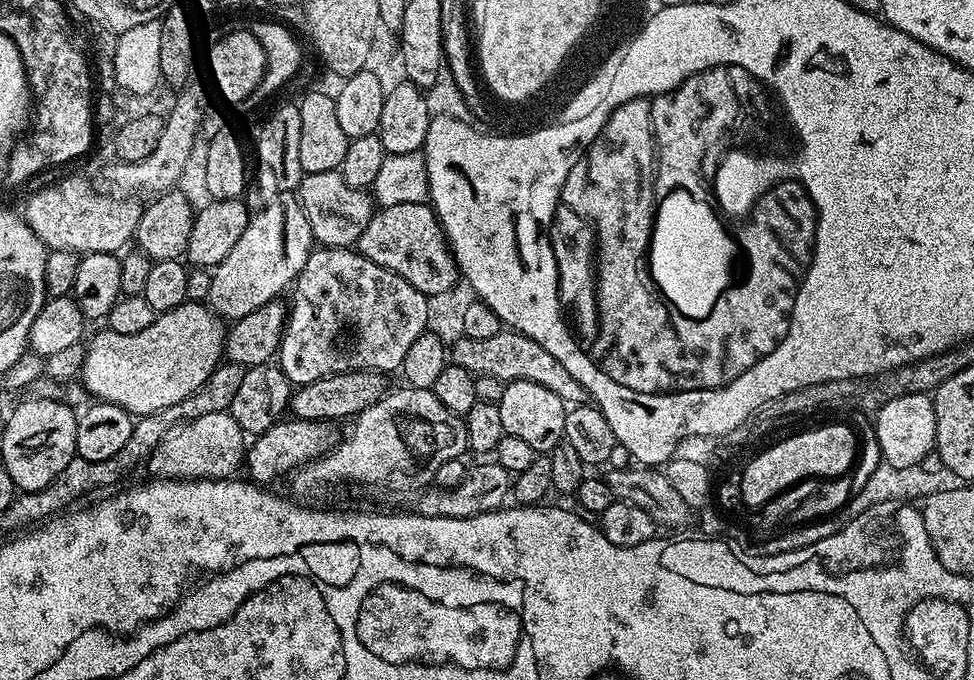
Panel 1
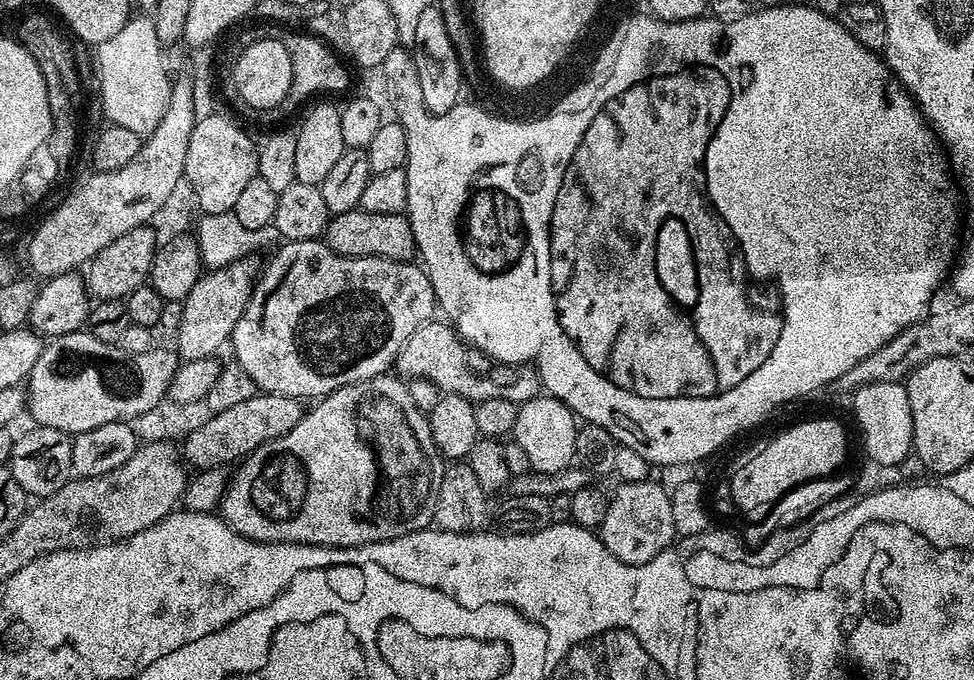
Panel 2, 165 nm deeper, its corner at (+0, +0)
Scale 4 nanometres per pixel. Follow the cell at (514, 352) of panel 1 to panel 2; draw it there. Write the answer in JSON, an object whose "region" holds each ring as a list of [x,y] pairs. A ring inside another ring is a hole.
{"region":[[[433,318],[418,326],[418,330],[414,330],[410,338],[406,338],[402,350],[396,356],[394,368],[401,377],[428,380],[441,393],[461,396],[473,402],[486,398],[506,398],[506,402],[519,406],[541,395],[540,375],[536,373],[535,367],[528,364],[493,363],[489,370],[480,371],[470,365],[469,353],[469,345],[457,336],[451,323]]]}

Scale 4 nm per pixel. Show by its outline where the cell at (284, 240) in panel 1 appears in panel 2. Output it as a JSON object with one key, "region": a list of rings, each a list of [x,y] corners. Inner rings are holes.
{"region":[[[245,258],[225,268],[205,271],[198,282],[194,282],[194,290],[190,290],[183,301],[181,324],[174,331],[174,348],[181,361],[216,356],[219,348],[231,341],[234,326],[238,326],[238,318],[242,318],[242,310],[246,310],[246,302],[252,297],[252,286],[258,279],[258,264],[256,268],[254,261]]]}

